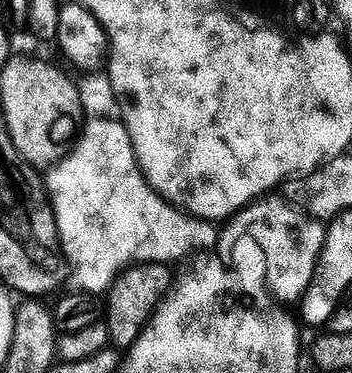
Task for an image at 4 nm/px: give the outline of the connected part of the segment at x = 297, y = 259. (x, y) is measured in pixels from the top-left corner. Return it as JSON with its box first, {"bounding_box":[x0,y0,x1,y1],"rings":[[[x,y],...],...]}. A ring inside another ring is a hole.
{"bounding_box":[217,196,327,303],"rings":[[[264,196],[239,211],[222,227],[217,254],[220,258],[230,257],[229,248],[237,248],[244,240],[255,242],[267,253],[271,282],[275,282],[275,290],[279,290],[278,301],[298,303],[315,275],[315,266],[319,263],[326,239],[327,226],[319,219],[292,206],[286,197]]]}

